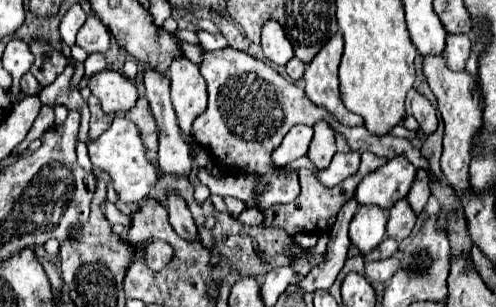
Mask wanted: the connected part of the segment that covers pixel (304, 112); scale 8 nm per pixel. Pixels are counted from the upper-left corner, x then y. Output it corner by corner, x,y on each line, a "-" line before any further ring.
231,46
221,50
205,50
201,48
201,74
207,80
209,104
205,114
197,116
193,122
193,138
213,156
215,166
227,168
231,172
249,172
261,176
261,184
257,186
259,192
259,210
265,210
273,204
287,204
293,202
299,194
297,174
285,174
283,168
277,168
271,162
273,148
281,142
281,138
289,132
295,124
313,126
317,120
327,120
331,128
341,132
353,150
369,150
377,156
393,158
397,154
405,154
415,168
429,168
427,160
421,156
417,148
411,146
407,138
393,138
393,136
375,136
367,132
365,126
347,128
339,124
325,108
313,106
305,92
295,86
293,82
285,80
279,72
275,72
269,64
233,50

